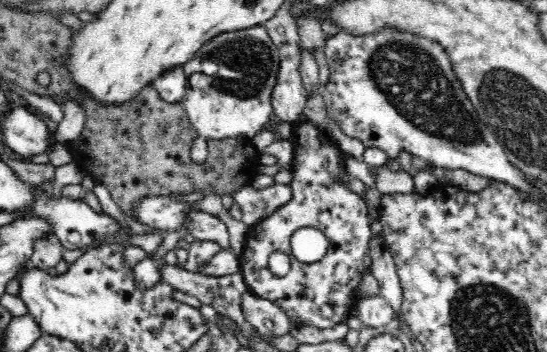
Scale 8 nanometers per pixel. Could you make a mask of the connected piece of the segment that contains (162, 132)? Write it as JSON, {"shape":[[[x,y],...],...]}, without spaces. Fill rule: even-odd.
{"shape":[[[147,85],[130,104],[104,107],[96,101],[84,99],[81,107],[85,111],[81,146],[68,147],[73,161],[84,172],[91,174],[99,185],[109,190],[125,217],[138,223],[141,223],[141,219],[136,213],[137,205],[147,197],[189,195],[195,191],[232,195],[242,186],[251,186],[252,178],[258,173],[259,151],[255,147],[248,147],[244,136],[207,139],[208,157],[203,163],[195,163],[191,159],[190,149],[193,141],[199,137],[197,128],[193,126],[182,102],[171,104],[163,101],[152,85]]]}

